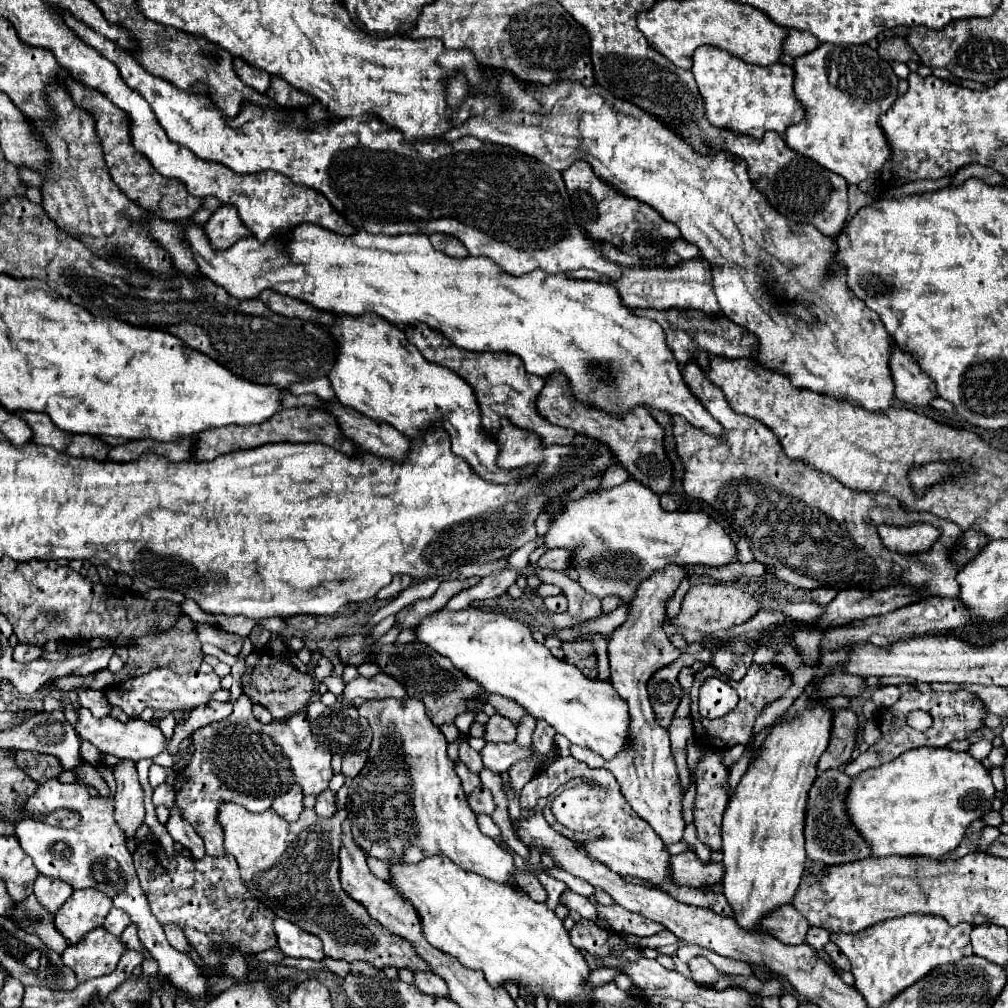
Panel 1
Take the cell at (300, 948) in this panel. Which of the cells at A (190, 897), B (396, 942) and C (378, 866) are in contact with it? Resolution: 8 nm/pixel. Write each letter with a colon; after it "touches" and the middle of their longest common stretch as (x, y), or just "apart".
A: touches (273, 931)
B: touches (305, 931)
C: apart

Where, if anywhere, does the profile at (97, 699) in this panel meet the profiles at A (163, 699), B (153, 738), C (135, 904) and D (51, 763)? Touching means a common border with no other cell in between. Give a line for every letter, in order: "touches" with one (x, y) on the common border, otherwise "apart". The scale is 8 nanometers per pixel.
A: touches (106, 699)
B: touches (93, 714)
C: apart
D: apart

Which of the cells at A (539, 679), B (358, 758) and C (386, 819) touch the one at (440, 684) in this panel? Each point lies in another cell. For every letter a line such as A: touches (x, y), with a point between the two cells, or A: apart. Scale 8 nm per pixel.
A: touches (450, 662)
B: apart
C: touches (425, 710)

